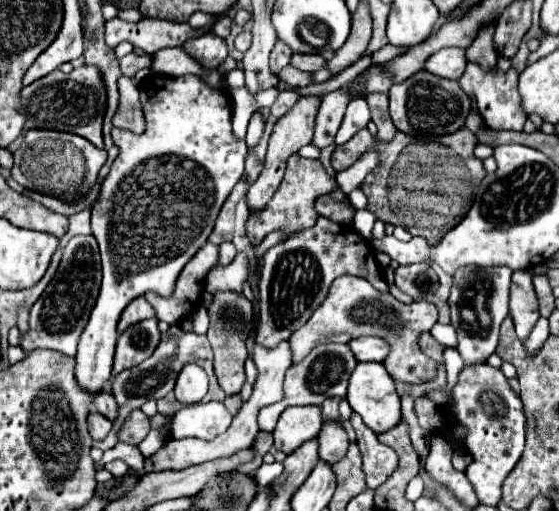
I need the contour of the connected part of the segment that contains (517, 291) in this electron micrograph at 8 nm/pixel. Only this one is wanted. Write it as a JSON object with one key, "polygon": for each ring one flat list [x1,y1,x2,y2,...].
{"polygon":[[515,271,513,273,509,317,515,323,519,339,527,339,531,329,533,329,533,325,539,319,537,295,535,295,535,289,533,289,531,275,527,271]]}

